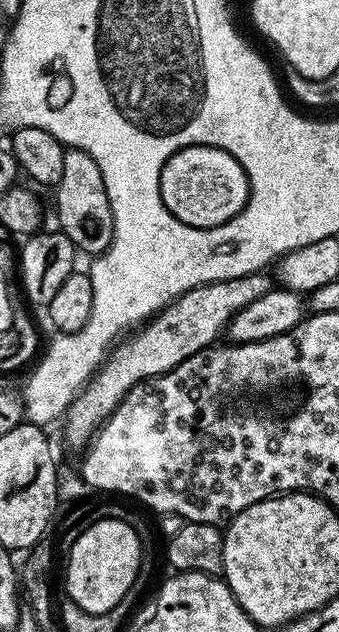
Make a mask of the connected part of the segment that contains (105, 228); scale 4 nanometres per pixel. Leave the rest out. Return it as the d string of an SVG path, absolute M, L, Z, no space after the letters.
M68 148L62 158L62 178L54 185L54 192L56 216L60 219L59 231L64 232L81 253L99 254L106 251L112 241L112 211L98 162L82 150Z

